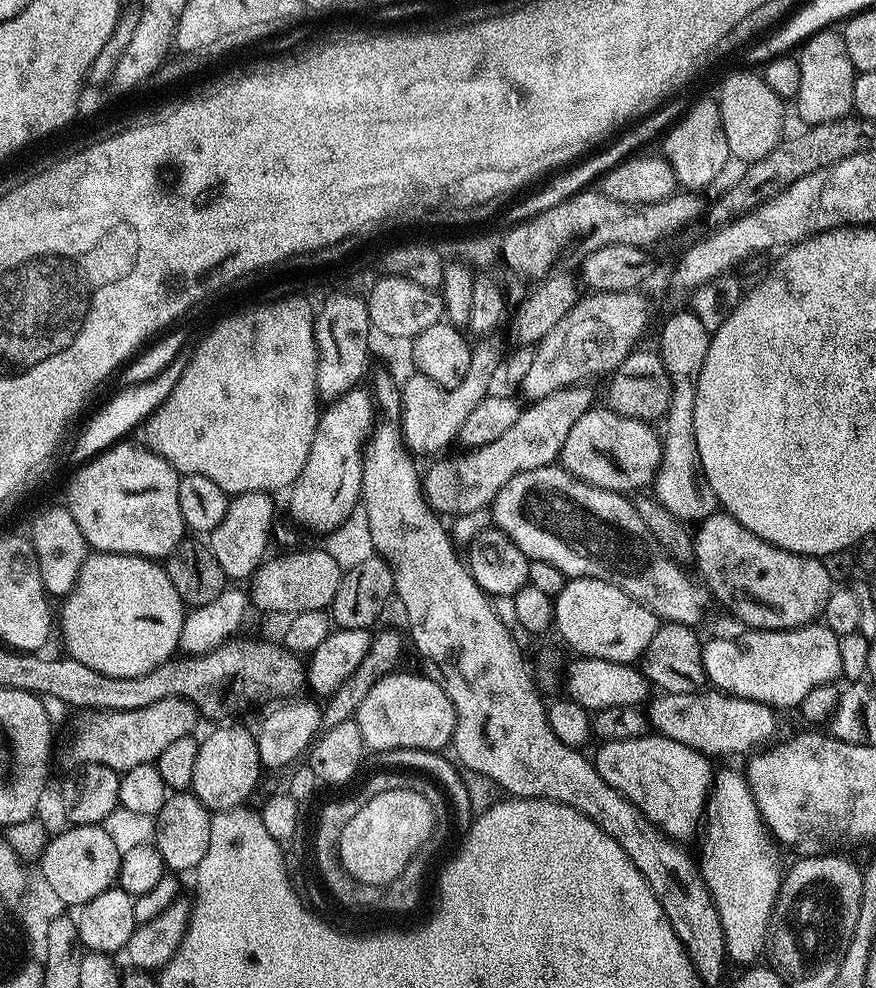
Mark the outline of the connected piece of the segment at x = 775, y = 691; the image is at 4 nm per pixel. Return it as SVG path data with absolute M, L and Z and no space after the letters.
M824 622L804 624L801 628L782 630L744 630L741 636L720 636L717 640L703 641L702 666L707 683L713 689L726 692L729 696L762 702L777 710L799 709L802 698L814 690L814 686L831 684L842 676L842 658L836 653L837 635Z

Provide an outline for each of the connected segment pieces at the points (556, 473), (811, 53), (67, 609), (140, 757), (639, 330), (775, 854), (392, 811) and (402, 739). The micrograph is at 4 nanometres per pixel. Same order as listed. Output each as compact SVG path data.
M549 466L538 470L526 470L506 486L490 505L490 513L495 527L504 532L526 554L529 560L550 562L550 566L558 566L562 574L569 578L588 576L592 580L605 580L618 586L630 598L634 598L642 606L646 606L661 621L670 624L699 625L704 616L704 607L710 604L710 593L699 579L691 580L684 573L685 565L668 553L650 534L646 522L638 518L632 500L627 495L610 490L602 490L593 484L573 476L563 466Z
M836 30L816 32L804 41L798 52L802 66L802 83L798 85L798 94L794 101L796 112L805 121L805 125L825 124L843 120L853 111L854 82L857 71L850 62L843 35Z
M93 551L84 559L82 570L78 574L76 584L71 592L63 597L64 617L59 617L58 632L64 635L64 644L67 655L72 659L82 662L82 666L90 666L90 670L98 670L98 674L106 674L110 678L138 678L142 674L150 674L155 668L163 668L169 662L172 655L177 655L180 647L180 635L182 634L182 622L186 615L186 605L182 598L178 598L178 590L174 590L174 582L170 582L168 569L163 563L148 560L145 556L127 556L126 554L114 554L113 552Z
M169 694L150 706L142 706L125 712L102 712L93 715L93 720L80 732L76 740L76 756L81 765L101 764L110 770L126 773L134 766L155 764L156 760L177 738L186 738L197 730L198 709L183 696Z
M643 291L592 292L581 295L575 306L542 338L536 348L534 363L527 373L522 391L533 400L546 398L554 390L571 384L591 381L591 376L604 376L615 372L616 367L637 347L640 335L648 328L648 300Z
M743 771L715 773L703 814L702 836L703 832L698 863L720 915L729 961L733 965L755 965L770 944L772 911L786 868L780 865L781 845L764 824Z
M406 789L389 790L384 794L378 794L377 797L370 798L368 804L362 806L362 810L358 810L358 814L354 814L350 822L346 822L346 828L340 838L341 866L358 882L385 886L402 873L403 867L412 855L430 839L432 824L430 803L422 794Z
M397 670L383 676L378 682L374 682L370 694L362 698L362 706L358 706L354 719L358 722L358 730L362 730L365 749L374 750L373 753L389 752L395 748L417 748L418 750L430 750L440 752L447 749L452 743L452 736L456 733L456 711L446 698L446 690L435 684L423 674L411 676L405 670Z

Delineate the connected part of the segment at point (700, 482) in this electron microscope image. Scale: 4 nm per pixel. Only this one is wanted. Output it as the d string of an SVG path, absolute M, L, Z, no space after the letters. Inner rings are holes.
M676 310L672 317L664 324L660 332L660 345L658 351L664 359L664 365L668 371L668 380L672 383L672 401L668 407L668 415L663 421L662 427L662 459L660 471L654 481L654 495L670 514L685 522L699 522L705 520L713 512L717 511L718 501L706 474L702 470L702 462L698 454L698 442L694 434L694 402L696 401L696 383L698 374L702 370L702 362L706 362L706 350L712 341L708 327L691 310Z

